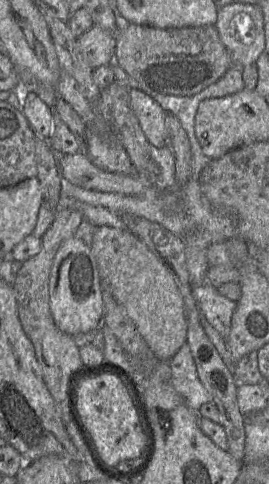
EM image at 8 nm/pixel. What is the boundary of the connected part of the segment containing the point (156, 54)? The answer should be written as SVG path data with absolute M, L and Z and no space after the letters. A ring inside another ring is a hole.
M129 23L116 34L114 63L142 88L174 96L194 95L218 81L233 67L214 25L159 29Z

